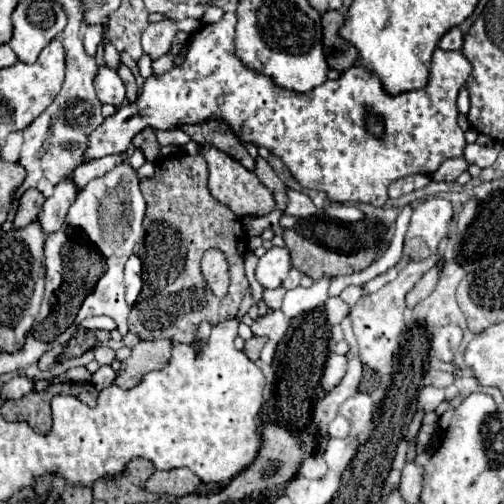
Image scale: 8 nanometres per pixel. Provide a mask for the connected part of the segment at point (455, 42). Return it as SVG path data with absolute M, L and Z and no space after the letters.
M452 28L440 38L438 48L442 48L442 50L462 50L462 44L464 44L464 36L462 36L460 28Z

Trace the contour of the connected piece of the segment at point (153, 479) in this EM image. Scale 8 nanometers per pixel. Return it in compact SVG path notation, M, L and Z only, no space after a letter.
M186 468L168 470L168 472L156 470L144 484L144 488L150 492L162 492L162 494L170 494L170 496L194 494L198 486L200 486L200 478Z

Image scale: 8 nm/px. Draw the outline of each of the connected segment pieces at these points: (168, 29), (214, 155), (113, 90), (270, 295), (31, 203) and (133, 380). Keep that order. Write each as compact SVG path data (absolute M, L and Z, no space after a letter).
M187 18L182 21L164 20L164 22L150 24L144 30L144 34L142 34L142 48L144 48L144 52L150 54L154 60L160 58L162 54L166 54L170 50L176 32L182 30L183 26L193 26L193 32L195 32L200 29L201 22Z
M202 146L202 156L206 158L208 170L210 170L210 182L208 182L210 194L214 198L218 198L218 202L226 204L240 218L246 214L266 214L266 208L270 206L270 192L268 192L268 188L262 186L262 182L256 178L254 172L246 170L234 158L230 158L228 154L224 154L212 146Z
M98 54L98 74L96 74L96 80L94 80L94 86L96 86L96 94L98 94L98 100L102 104L112 104L112 106L120 106L124 100L126 100L126 88L118 76L116 70L110 70L104 60L102 60L102 54Z
M280 286L280 288L276 288L276 290L264 290L264 300L266 300L268 308L278 310L278 308L282 306L284 294L286 294L286 288L284 288L284 286Z
M26 190L24 196L20 198L20 206L18 206L18 212L16 212L16 218L14 218L14 228L22 228L22 226L28 226L30 222L34 222L42 210L42 204L44 204L44 196L42 192L38 190Z
M166 338L138 342L132 348L130 358L122 362L114 384L118 384L120 388L134 388L150 370L162 370L162 366L166 366L166 362L170 360L172 346L174 344Z

